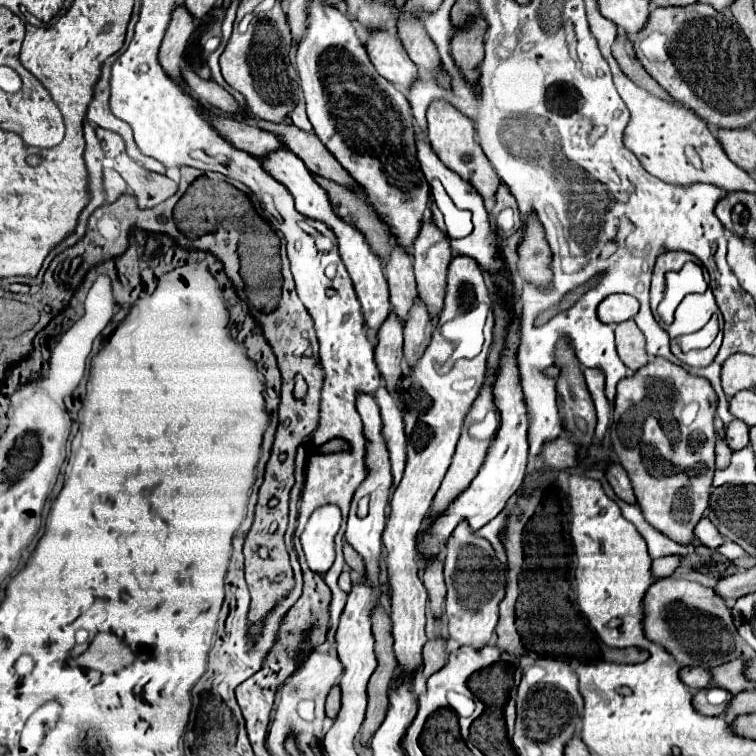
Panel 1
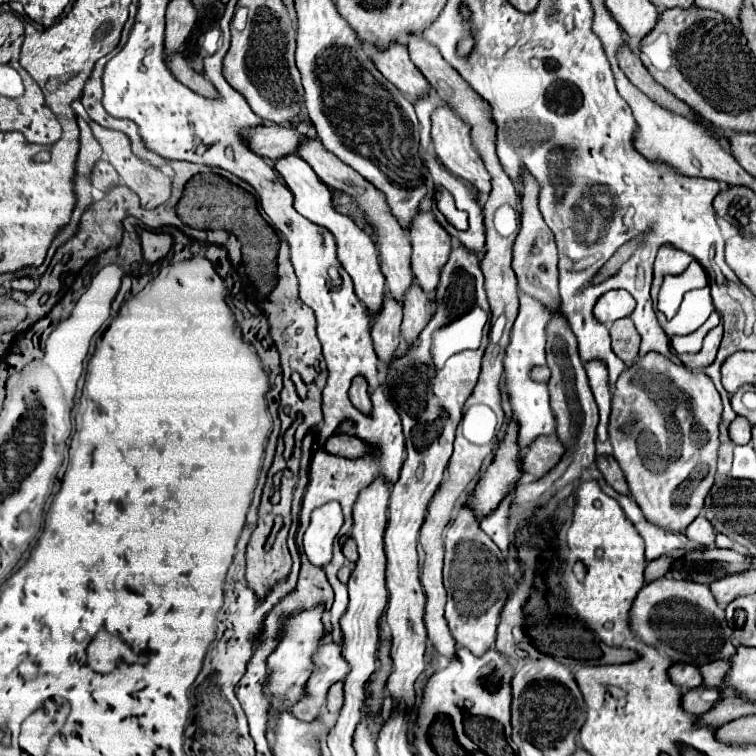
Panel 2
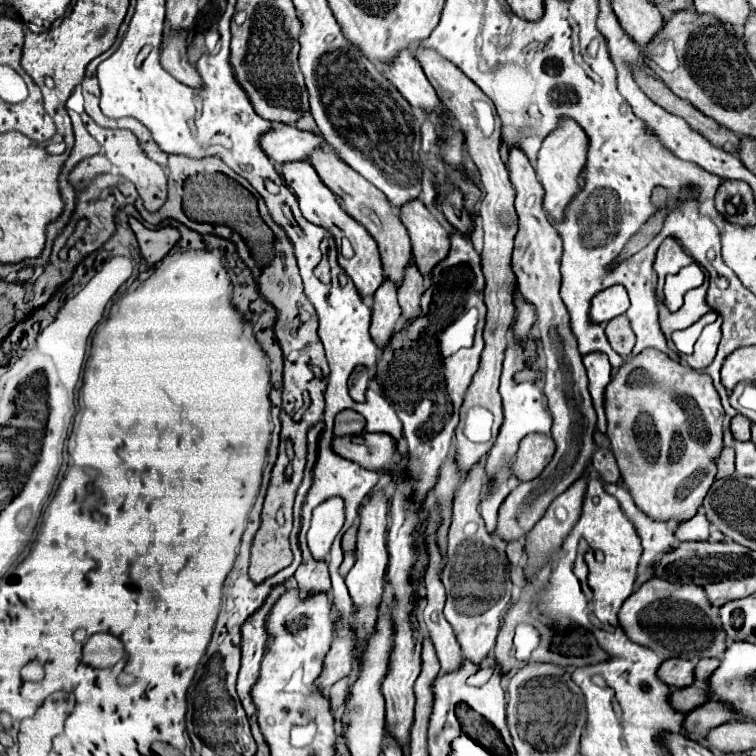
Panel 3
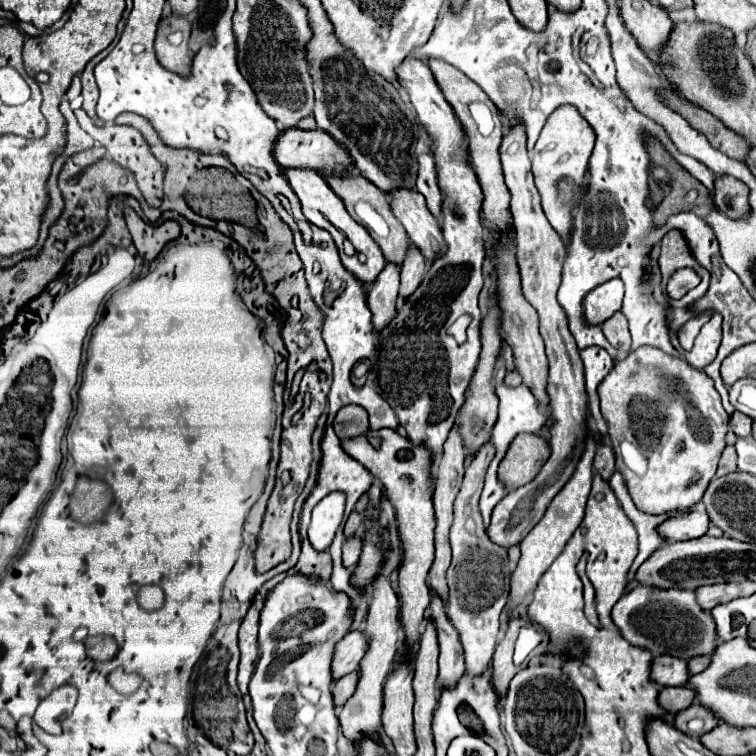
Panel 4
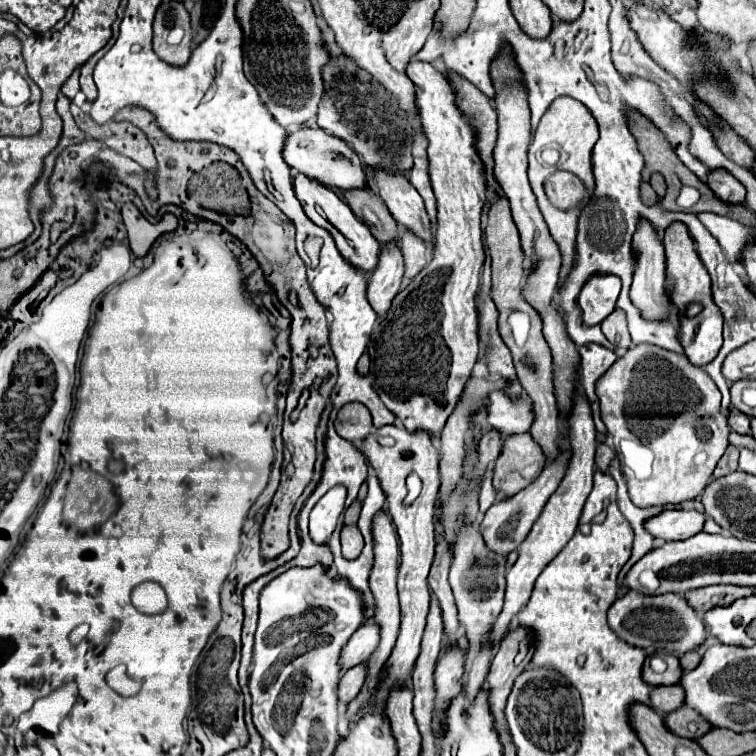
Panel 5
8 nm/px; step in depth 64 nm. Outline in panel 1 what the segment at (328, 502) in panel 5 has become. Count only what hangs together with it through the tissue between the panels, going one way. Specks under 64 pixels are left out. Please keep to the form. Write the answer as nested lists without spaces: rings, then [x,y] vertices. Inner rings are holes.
[[[336,504],[320,506],[312,512],[306,530],[302,532],[302,548],[310,570],[324,574],[334,562],[334,536],[340,530],[342,514]]]

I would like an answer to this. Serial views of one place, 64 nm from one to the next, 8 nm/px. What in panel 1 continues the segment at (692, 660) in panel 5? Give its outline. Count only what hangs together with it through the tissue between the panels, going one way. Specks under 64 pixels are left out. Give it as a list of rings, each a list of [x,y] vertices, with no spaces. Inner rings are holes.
[[[732,660],[726,664],[720,664],[716,668],[710,668],[710,676],[712,676],[712,686],[724,688],[730,694],[740,692],[744,688],[754,688],[754,684],[750,684],[742,674],[742,660]]]

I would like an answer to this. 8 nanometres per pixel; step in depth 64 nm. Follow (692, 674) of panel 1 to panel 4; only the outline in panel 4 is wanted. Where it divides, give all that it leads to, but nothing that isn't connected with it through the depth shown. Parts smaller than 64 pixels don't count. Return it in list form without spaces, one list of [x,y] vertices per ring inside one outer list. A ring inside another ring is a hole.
[[[664,656],[664,660],[656,660],[650,670],[650,680],[658,686],[682,686],[688,682],[686,660]]]

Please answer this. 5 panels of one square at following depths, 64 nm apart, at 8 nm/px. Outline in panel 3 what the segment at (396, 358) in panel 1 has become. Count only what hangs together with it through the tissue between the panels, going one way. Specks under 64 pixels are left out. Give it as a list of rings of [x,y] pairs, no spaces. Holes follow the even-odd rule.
[[[384,278],[384,282],[372,294],[370,334],[376,344],[384,344],[384,340],[388,340],[388,336],[392,334],[392,328],[396,328],[396,322],[400,318],[396,288],[398,288],[396,282],[392,282],[390,278]]]

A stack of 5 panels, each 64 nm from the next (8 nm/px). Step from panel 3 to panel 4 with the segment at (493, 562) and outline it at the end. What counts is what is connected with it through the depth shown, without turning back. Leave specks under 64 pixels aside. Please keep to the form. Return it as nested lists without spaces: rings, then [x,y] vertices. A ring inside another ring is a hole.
[[[488,440],[480,446],[478,454],[466,468],[466,476],[462,488],[454,500],[454,524],[450,528],[450,546],[452,546],[452,564],[446,572],[448,588],[450,588],[450,604],[448,618],[460,632],[460,640],[464,646],[466,658],[466,674],[480,676],[484,674],[496,650],[500,612],[506,606],[508,590],[510,590],[510,568],[508,554],[498,544],[492,544],[484,532],[484,522],[478,510],[478,498],[484,486],[484,474],[496,454],[494,442]]]

